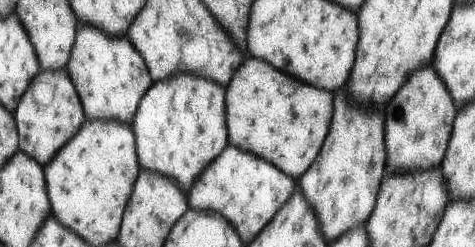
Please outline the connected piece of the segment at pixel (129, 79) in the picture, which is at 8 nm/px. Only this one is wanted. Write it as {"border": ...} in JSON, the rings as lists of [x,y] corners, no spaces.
{"border":[[[78,21],[76,40],[66,66],[88,120],[114,116],[118,122],[132,124],[140,100],[150,88],[152,80],[144,58],[138,54],[128,35],[110,38],[102,30],[94,30],[94,26],[86,26],[84,22]]]}

